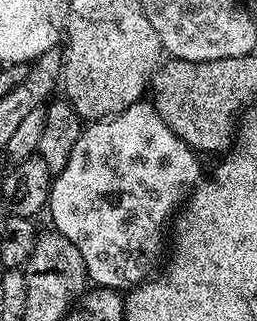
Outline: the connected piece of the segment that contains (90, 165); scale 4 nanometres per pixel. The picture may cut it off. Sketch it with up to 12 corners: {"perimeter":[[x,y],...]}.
{"perimeter":[[139,101],[91,122],[48,216],[91,284],[155,274],[199,152]]}

